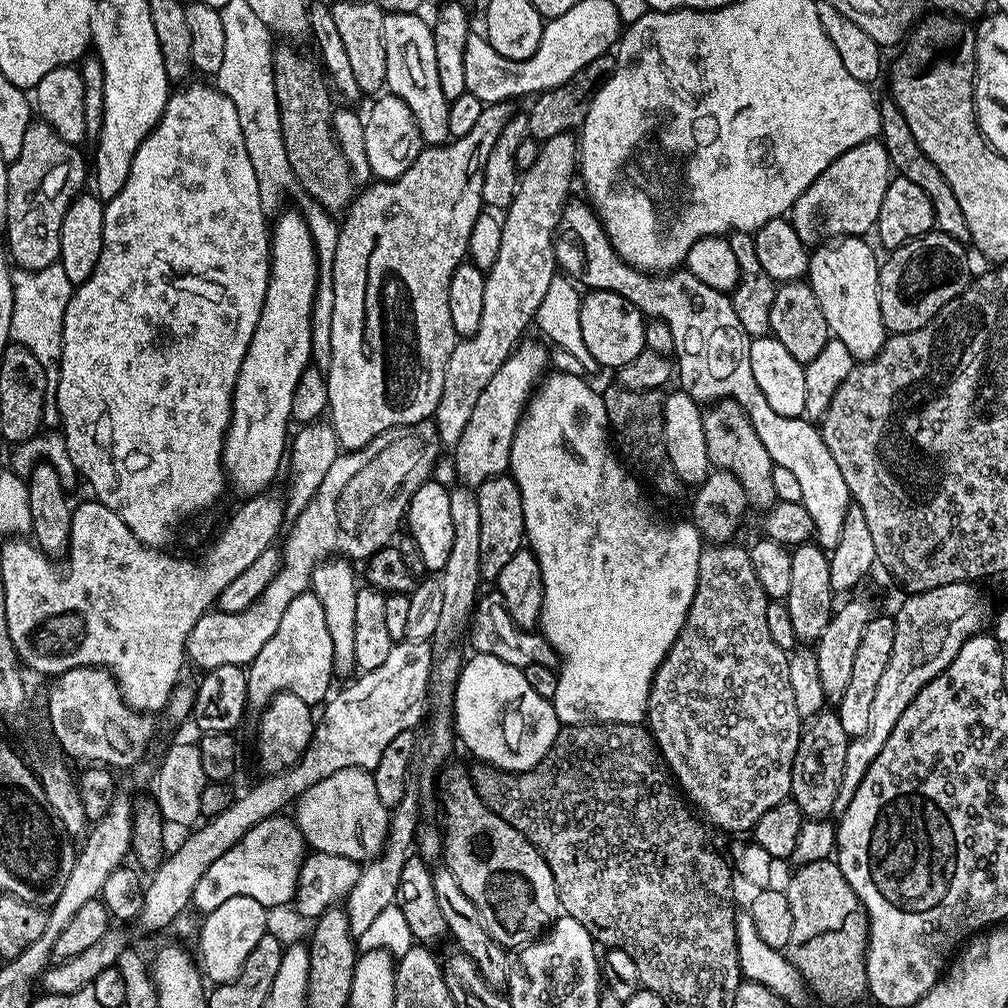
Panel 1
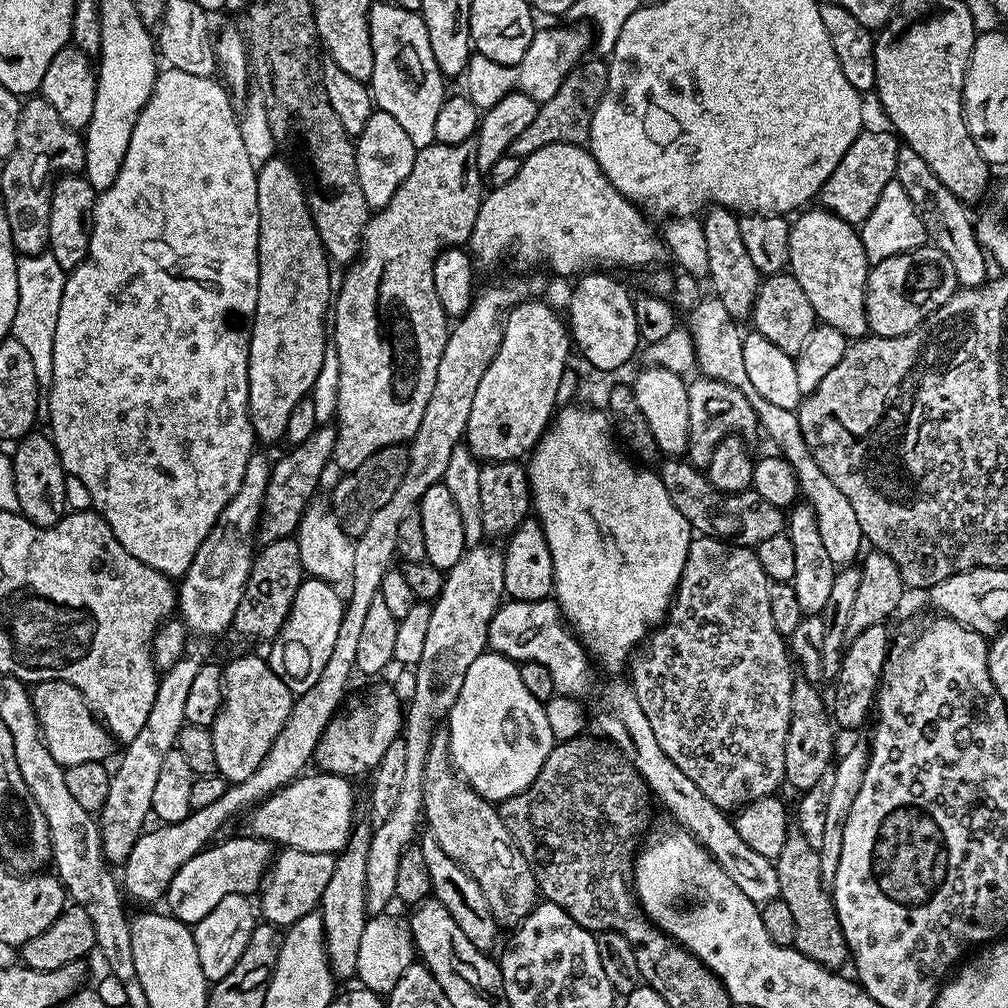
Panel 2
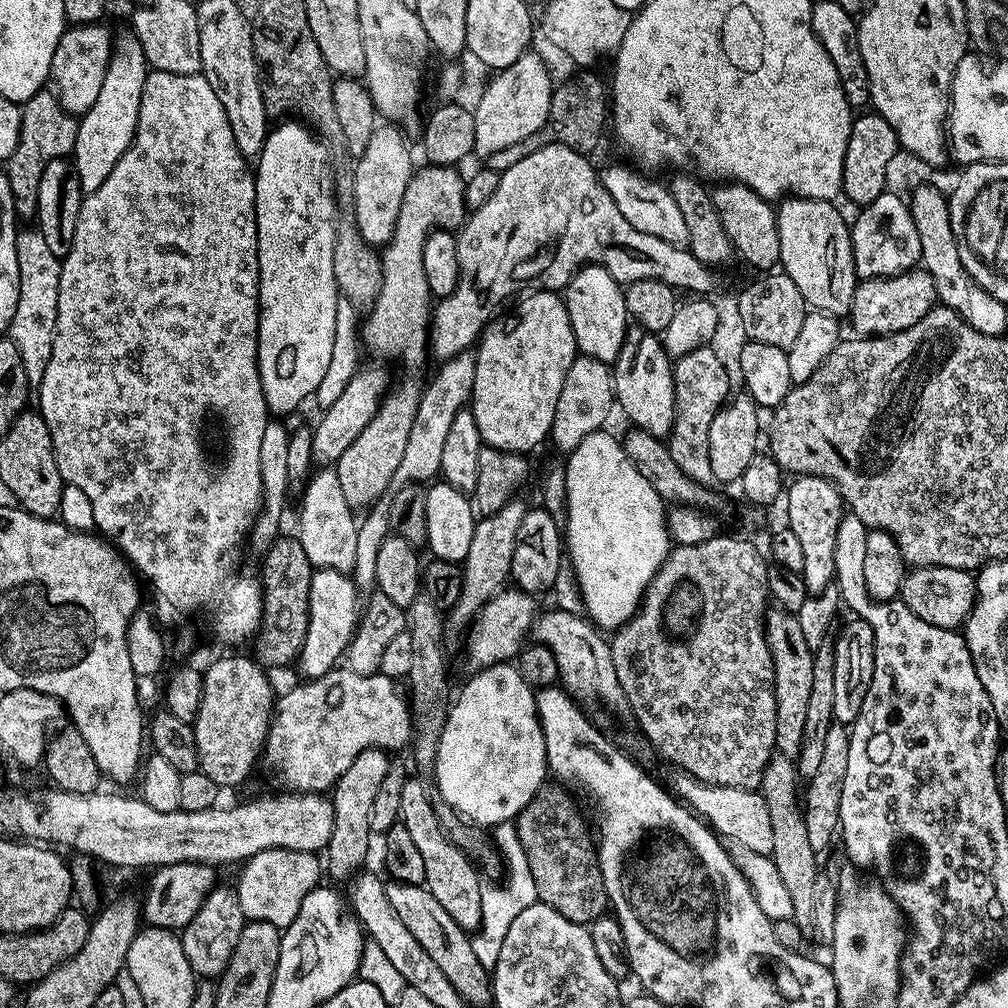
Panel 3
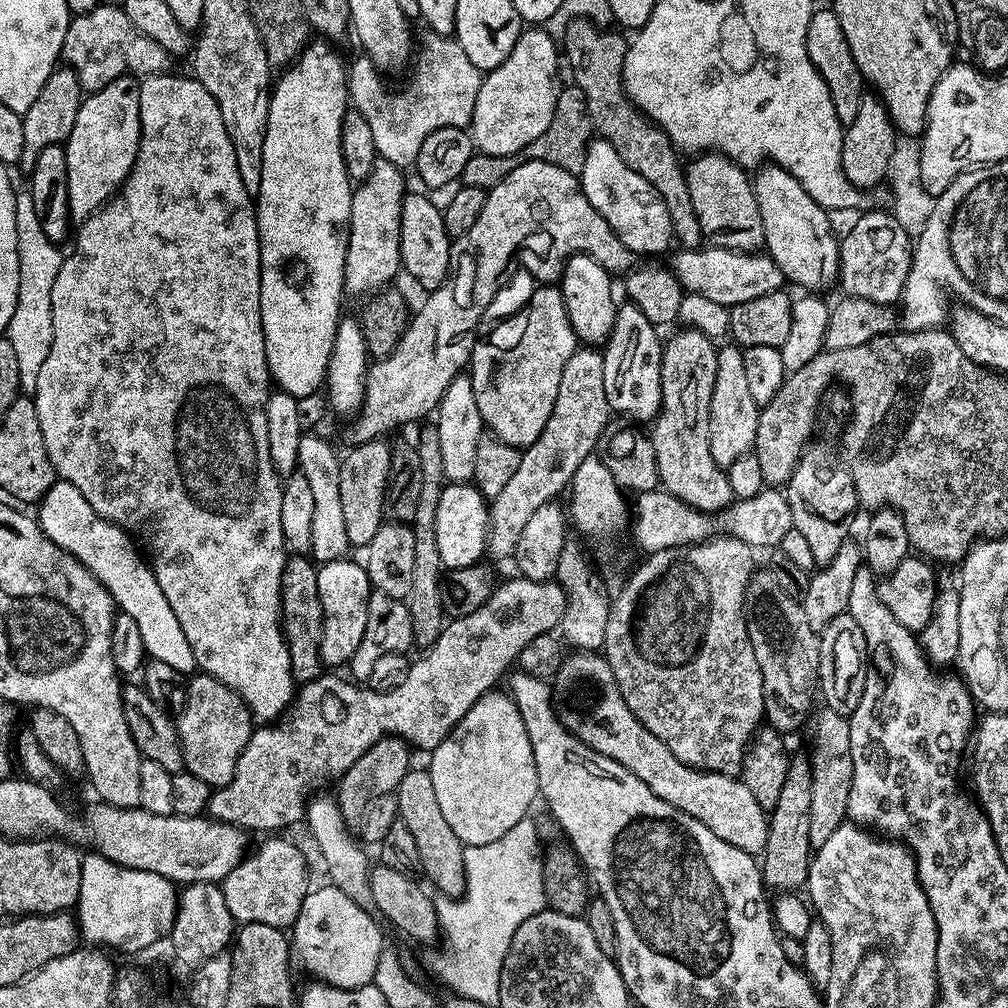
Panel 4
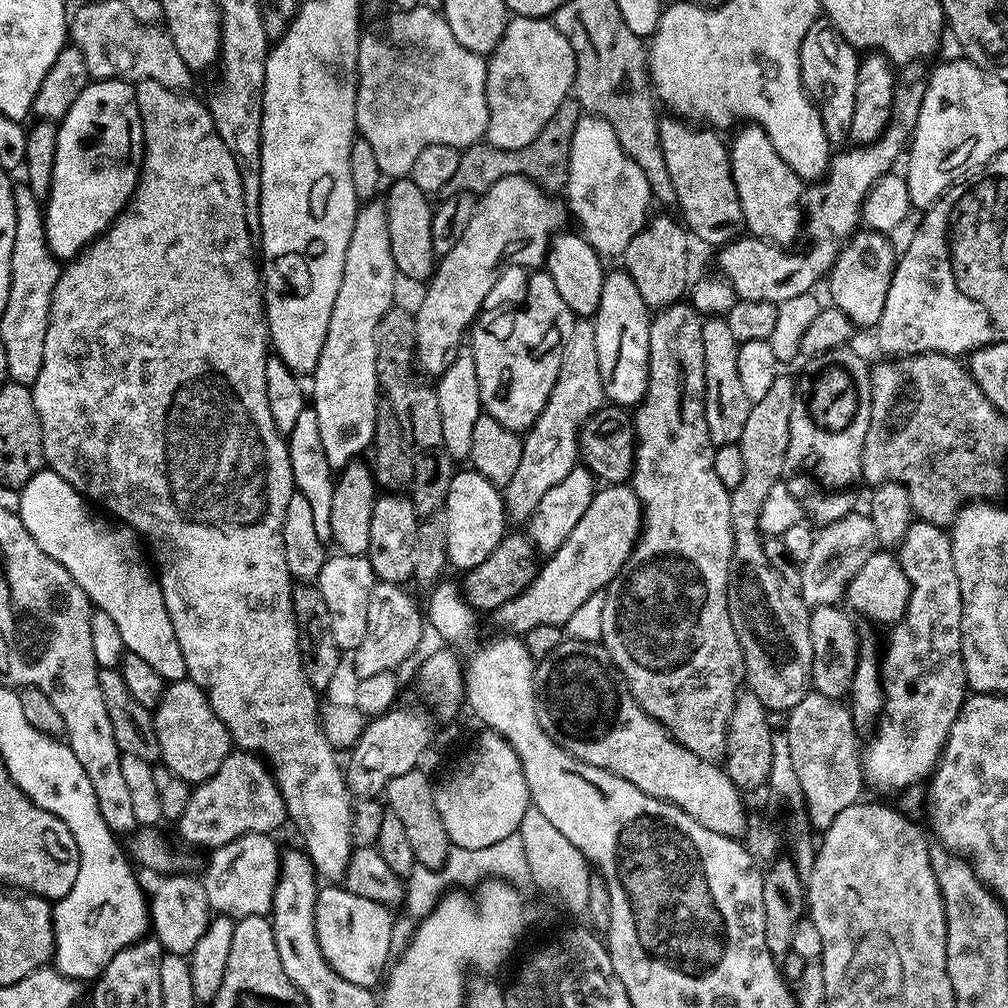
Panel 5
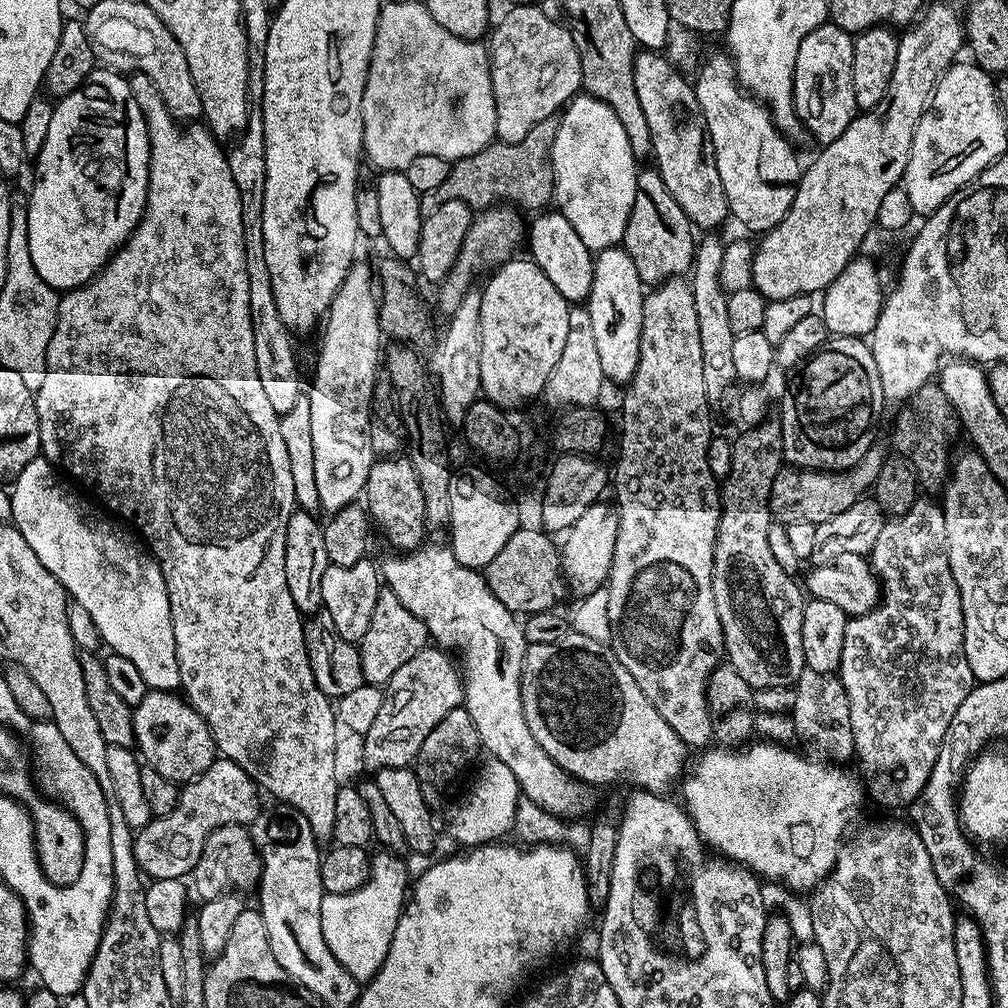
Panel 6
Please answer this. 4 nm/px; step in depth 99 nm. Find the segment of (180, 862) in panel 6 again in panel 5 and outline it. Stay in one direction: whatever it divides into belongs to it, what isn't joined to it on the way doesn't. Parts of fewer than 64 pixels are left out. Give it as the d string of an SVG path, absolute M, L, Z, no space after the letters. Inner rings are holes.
M233 750L229 752L226 762L218 766L218 774L214 774L206 782L195 785L190 794L190 803L186 806L186 814L178 822L180 836L192 848L208 848L215 850L234 842L246 834L272 834L288 820L288 811L284 805L282 794L276 785L276 779L265 761L254 752Z

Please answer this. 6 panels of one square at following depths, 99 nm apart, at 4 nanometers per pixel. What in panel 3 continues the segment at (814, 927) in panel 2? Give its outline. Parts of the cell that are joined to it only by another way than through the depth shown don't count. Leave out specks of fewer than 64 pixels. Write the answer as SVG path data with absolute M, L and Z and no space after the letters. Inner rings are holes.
M773 754L770 759L768 759L768 765L764 768L764 776L760 780L759 791L763 792L764 797L766 798L766 806L770 810L770 822L774 829L774 850L772 851L771 858L774 862L774 866L778 866L778 874L782 878L782 882L786 885L786 890L790 890L790 902L792 903L792 914L793 917L800 925L800 927L804 930L811 929L812 927L812 910L811 910L811 886L814 885L815 877L818 873L818 866L816 866L816 856L818 856L817 849L812 848L809 843L809 839L807 838L806 832L806 822L804 821L804 813L802 811L801 805L798 803L798 796L796 800L796 780L798 781L798 769L794 763L793 757L790 756L782 756L779 754Z

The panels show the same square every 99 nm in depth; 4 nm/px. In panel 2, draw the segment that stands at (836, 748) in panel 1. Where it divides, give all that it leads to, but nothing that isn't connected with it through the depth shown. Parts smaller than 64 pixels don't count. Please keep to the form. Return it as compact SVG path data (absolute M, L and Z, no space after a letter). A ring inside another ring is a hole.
M803 678L793 679L790 694L790 730L786 734L785 781L803 794L812 788L822 774L830 771L834 764L832 756L833 717L829 705L820 697L819 687ZM832 727L832 728L831 728Z

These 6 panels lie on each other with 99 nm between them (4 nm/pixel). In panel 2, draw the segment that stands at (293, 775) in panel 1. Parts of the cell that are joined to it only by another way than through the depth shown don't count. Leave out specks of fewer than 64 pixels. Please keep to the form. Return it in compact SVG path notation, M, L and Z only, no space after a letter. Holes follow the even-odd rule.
M376 688L365 704L356 704L344 717L334 718L322 734L316 747L314 764L319 771L334 776L357 778L371 773L382 762L386 746L398 739L402 732L402 700L388 688Z

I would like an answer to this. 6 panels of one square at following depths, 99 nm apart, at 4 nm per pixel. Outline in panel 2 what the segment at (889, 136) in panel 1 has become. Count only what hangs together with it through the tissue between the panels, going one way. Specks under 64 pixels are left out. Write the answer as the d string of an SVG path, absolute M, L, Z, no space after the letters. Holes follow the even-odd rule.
M901 146L898 150L898 162L896 163L896 175L894 177L910 194L910 202L914 202L914 210L918 210L918 218L922 218L925 237L946 258L950 258L950 266L954 268L954 274L957 281L966 288L981 287L989 279L988 273L989 261L986 259L986 253L976 240L974 229L974 220L966 209L965 201L959 200L942 182L938 182L938 174L926 166L926 161L922 154L910 150L907 146Z

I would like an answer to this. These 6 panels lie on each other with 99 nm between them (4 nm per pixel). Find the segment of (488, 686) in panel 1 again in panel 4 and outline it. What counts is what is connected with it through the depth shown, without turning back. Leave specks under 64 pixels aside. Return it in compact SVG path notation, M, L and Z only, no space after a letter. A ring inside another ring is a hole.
M500 690L487 692L482 699L474 702L474 706L470 706L466 718L462 718L462 722L453 730L451 736L447 736L437 748L431 749L430 756L432 756L432 761L426 764L426 771L434 782L434 795L438 798L438 807L442 809L442 818L446 818L446 822L450 822L450 830L454 830L454 834L458 834L458 838L464 845L492 843L502 838L516 822L529 815L528 807L531 806L532 799L537 799L540 783L536 773L534 750L530 746L530 738L524 729L524 719L520 717L520 711L516 709L516 703L512 701L511 695L504 693L503 696Z

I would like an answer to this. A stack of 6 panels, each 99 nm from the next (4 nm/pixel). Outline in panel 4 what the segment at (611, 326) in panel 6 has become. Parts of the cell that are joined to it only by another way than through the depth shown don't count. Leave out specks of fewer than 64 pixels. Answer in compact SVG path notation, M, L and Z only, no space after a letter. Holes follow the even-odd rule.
M630 302L616 309L616 321L612 334L603 345L604 377L606 378L606 402L613 413L621 412L632 420L655 421L662 399L662 366L664 349L657 325Z

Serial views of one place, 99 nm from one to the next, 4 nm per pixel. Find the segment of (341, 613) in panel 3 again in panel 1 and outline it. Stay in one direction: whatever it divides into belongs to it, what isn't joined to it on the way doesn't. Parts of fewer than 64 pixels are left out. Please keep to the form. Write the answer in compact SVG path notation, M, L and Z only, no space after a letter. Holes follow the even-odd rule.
M310 590L298 594L298 598L286 606L286 614L282 614L282 622L278 622L274 638L270 638L266 646L258 650L258 658L247 665L249 705L253 709L263 710L278 692L298 694L302 702L319 705L329 695L328 687L334 679L333 666L334 642L330 642L330 630L326 627L322 602L318 602Z

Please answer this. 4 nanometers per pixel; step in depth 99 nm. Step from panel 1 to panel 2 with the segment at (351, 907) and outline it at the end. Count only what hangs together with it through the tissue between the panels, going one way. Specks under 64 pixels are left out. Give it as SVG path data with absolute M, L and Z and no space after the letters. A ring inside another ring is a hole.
M481 542L478 546L468 548L458 558L453 568L447 569L444 585L437 600L431 601L430 627L426 629L426 642L422 645L422 658L414 665L416 685L412 688L412 701L407 701L406 715L402 720L402 739L406 742L406 775L402 781L402 790L398 794L398 802L390 818L379 821L375 825L370 842L370 854L366 854L366 906L369 913L383 913L388 903L396 900L394 885L398 879L398 858L404 849L413 843L417 835L417 824L421 821L424 811L424 783L422 774L426 768L426 754L430 752L430 742L434 738L436 729L441 722L447 721L452 712L454 702L462 690L462 682L466 678L466 670L470 670L470 662L478 658L488 648L488 631L490 618L499 610L505 599L504 591L504 552L501 549L491 548L488 542Z

